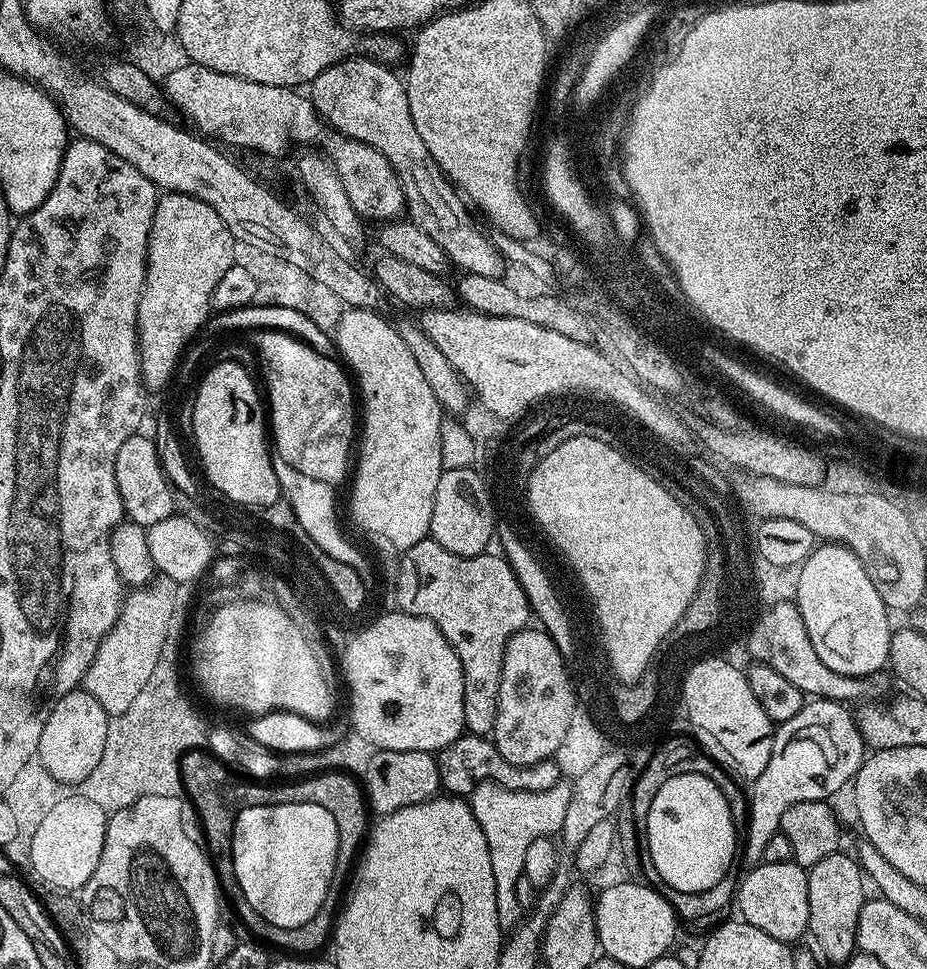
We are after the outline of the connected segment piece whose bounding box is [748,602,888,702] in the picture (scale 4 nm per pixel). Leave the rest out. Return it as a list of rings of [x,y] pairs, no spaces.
[[[795,603],[769,604],[764,610],[748,636],[748,652],[752,655],[753,661],[778,670],[782,678],[794,682],[794,686],[798,686],[798,690],[808,698],[841,702],[849,702],[848,700],[872,702],[883,697],[880,695],[888,688],[888,680],[884,677],[883,671],[876,672],[871,678],[840,676],[834,670],[830,670],[830,666],[822,662],[822,658],[818,658],[818,653],[810,642],[810,634],[806,634],[802,614]]]

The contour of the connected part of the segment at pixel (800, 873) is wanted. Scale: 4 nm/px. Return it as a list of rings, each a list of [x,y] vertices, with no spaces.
[[[787,860],[769,864],[761,862],[749,867],[743,873],[734,897],[742,919],[750,926],[758,926],[762,934],[770,934],[770,938],[778,938],[778,942],[786,945],[806,936],[810,918],[810,886],[808,873],[801,864]]]

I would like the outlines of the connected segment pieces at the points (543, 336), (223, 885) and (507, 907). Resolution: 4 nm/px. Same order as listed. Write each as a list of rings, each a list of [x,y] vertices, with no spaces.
[[[455,307],[451,308],[429,308],[419,313],[418,325],[421,331],[425,332],[430,338],[430,342],[434,342],[434,346],[438,346],[438,350],[442,350],[442,354],[446,354],[446,358],[450,358],[450,366],[454,366],[454,370],[459,374],[460,379],[464,381],[465,385],[480,399],[482,407],[486,408],[494,418],[504,414],[512,414],[518,412],[522,406],[535,400],[543,400],[545,398],[552,398],[557,395],[561,388],[571,388],[573,391],[597,391],[604,396],[608,396],[612,400],[622,403],[630,404],[630,408],[642,418],[646,420],[650,426],[654,426],[658,430],[660,424],[664,424],[664,428],[668,428],[668,418],[664,416],[664,412],[660,408],[654,406],[656,396],[648,391],[634,376],[630,375],[615,359],[609,358],[607,355],[600,354],[596,357],[596,352],[592,348],[587,348],[589,345],[583,340],[575,340],[574,338],[566,338],[566,334],[558,334],[558,330],[546,330],[542,326],[534,326],[534,322],[526,322],[522,318],[506,318],[505,316],[484,316],[481,312],[473,312],[471,310],[459,310],[456,312]]]
[[[195,750],[184,753],[183,763],[187,765],[186,779],[183,781],[183,791],[186,793],[190,804],[190,799],[192,799],[192,804],[196,807],[196,816],[200,819],[201,830],[204,831],[202,844],[209,857],[214,858],[214,867],[219,887],[222,889],[223,895],[230,901],[231,907],[235,909],[238,906],[238,902],[246,902],[246,894],[242,894],[242,886],[238,886],[236,875],[234,874],[234,858],[232,857],[234,812],[226,803],[222,788],[220,792],[220,788],[216,785],[215,780],[216,771],[222,768],[221,761],[207,750]]]
[[[565,782],[550,786],[550,790],[523,792],[506,790],[497,784],[479,784],[470,797],[472,813],[486,834],[490,849],[490,867],[494,869],[494,898],[498,902],[501,929],[511,930],[520,923],[522,909],[518,902],[518,882],[524,876],[526,849],[538,838],[552,838],[563,829],[566,809],[570,807],[569,785]]]

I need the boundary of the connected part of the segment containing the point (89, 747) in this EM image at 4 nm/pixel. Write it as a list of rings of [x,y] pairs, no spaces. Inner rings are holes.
[[[83,690],[67,692],[61,700],[52,706],[52,713],[42,730],[42,738],[38,742],[39,767],[45,768],[50,776],[55,778],[61,785],[79,785],[101,761],[103,747],[106,746],[106,732],[110,717],[108,711],[96,701],[90,693]]]

